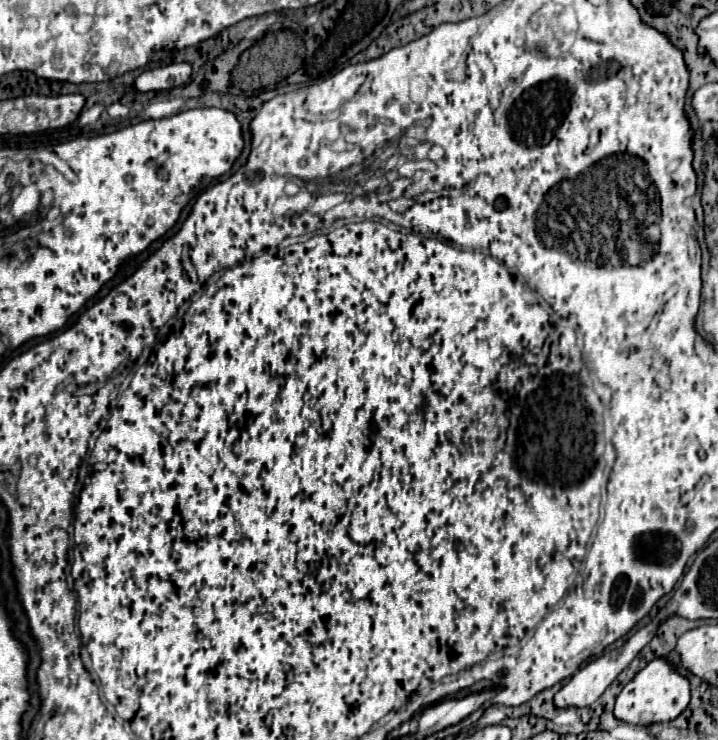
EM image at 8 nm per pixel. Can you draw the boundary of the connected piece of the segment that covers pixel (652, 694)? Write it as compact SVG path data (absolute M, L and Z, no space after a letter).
M668 657L652 659L644 669L640 669L630 683L624 685L616 699L614 715L626 723L660 723L678 717L690 701L690 683L684 675L676 673L676 667Z

